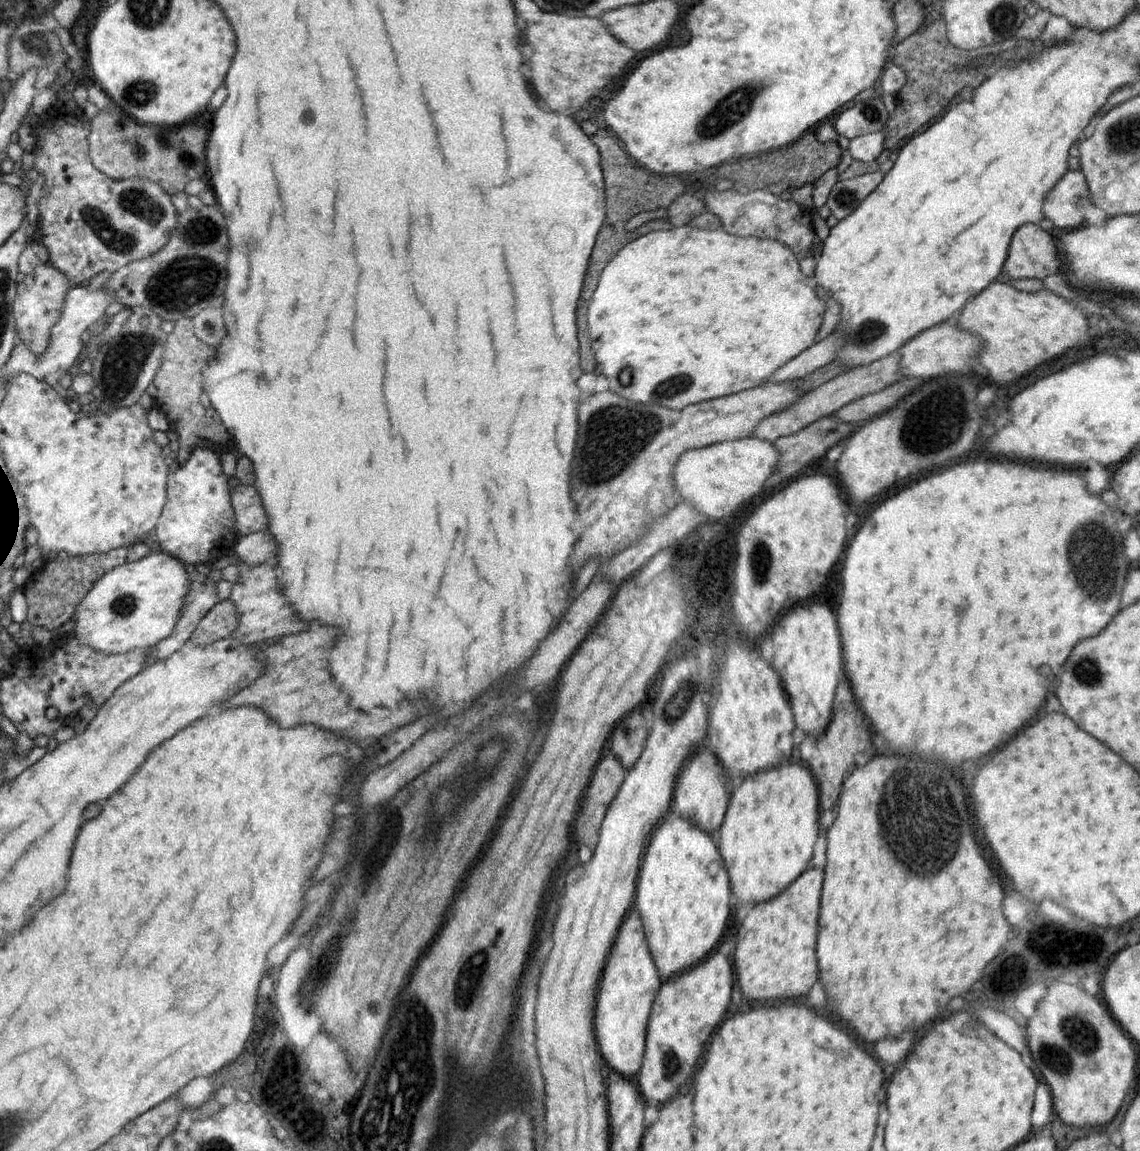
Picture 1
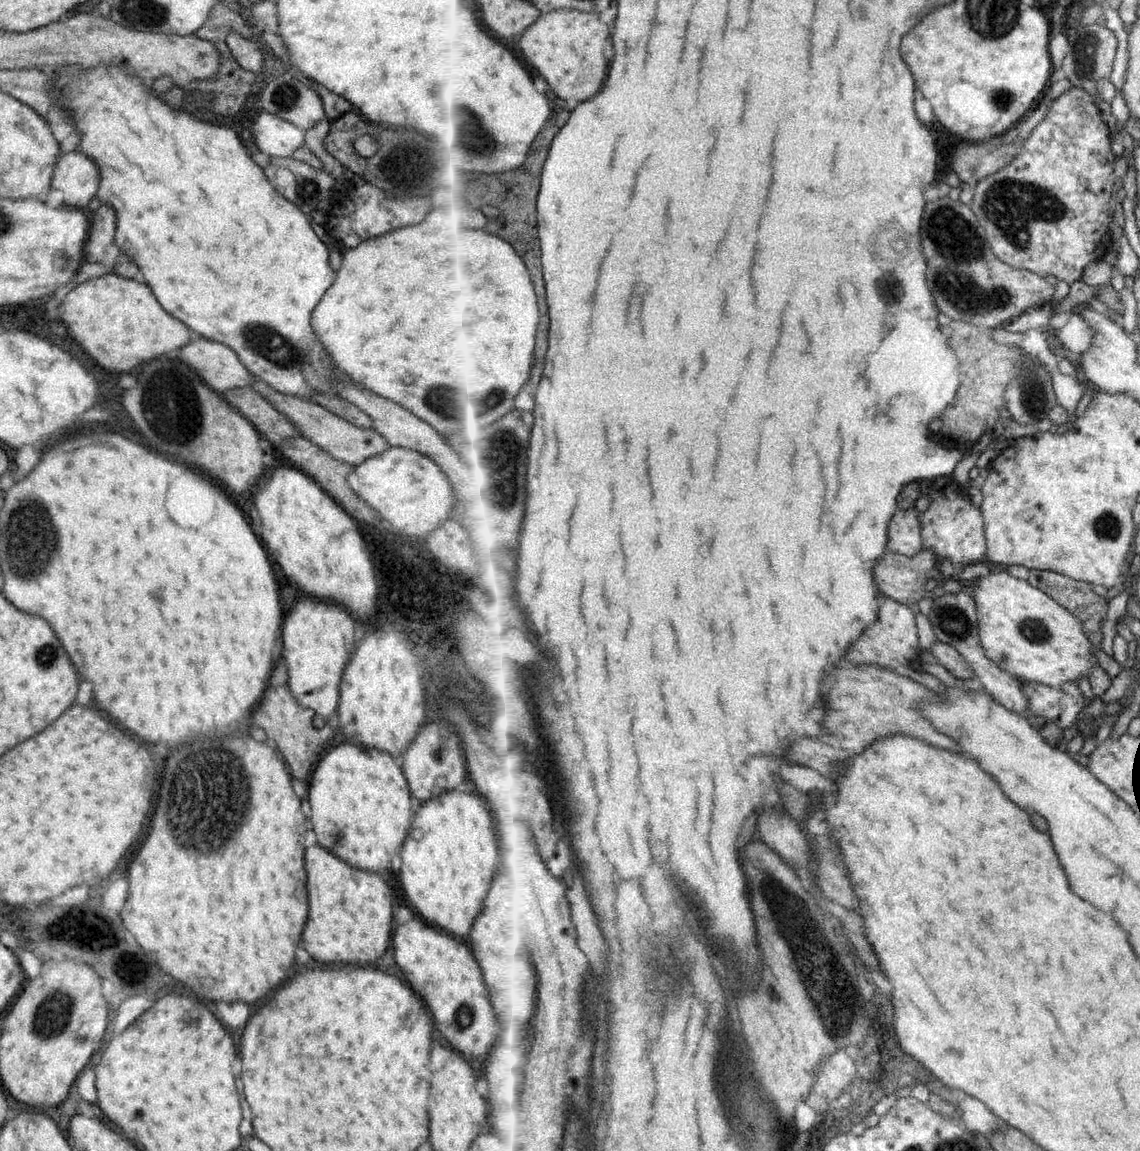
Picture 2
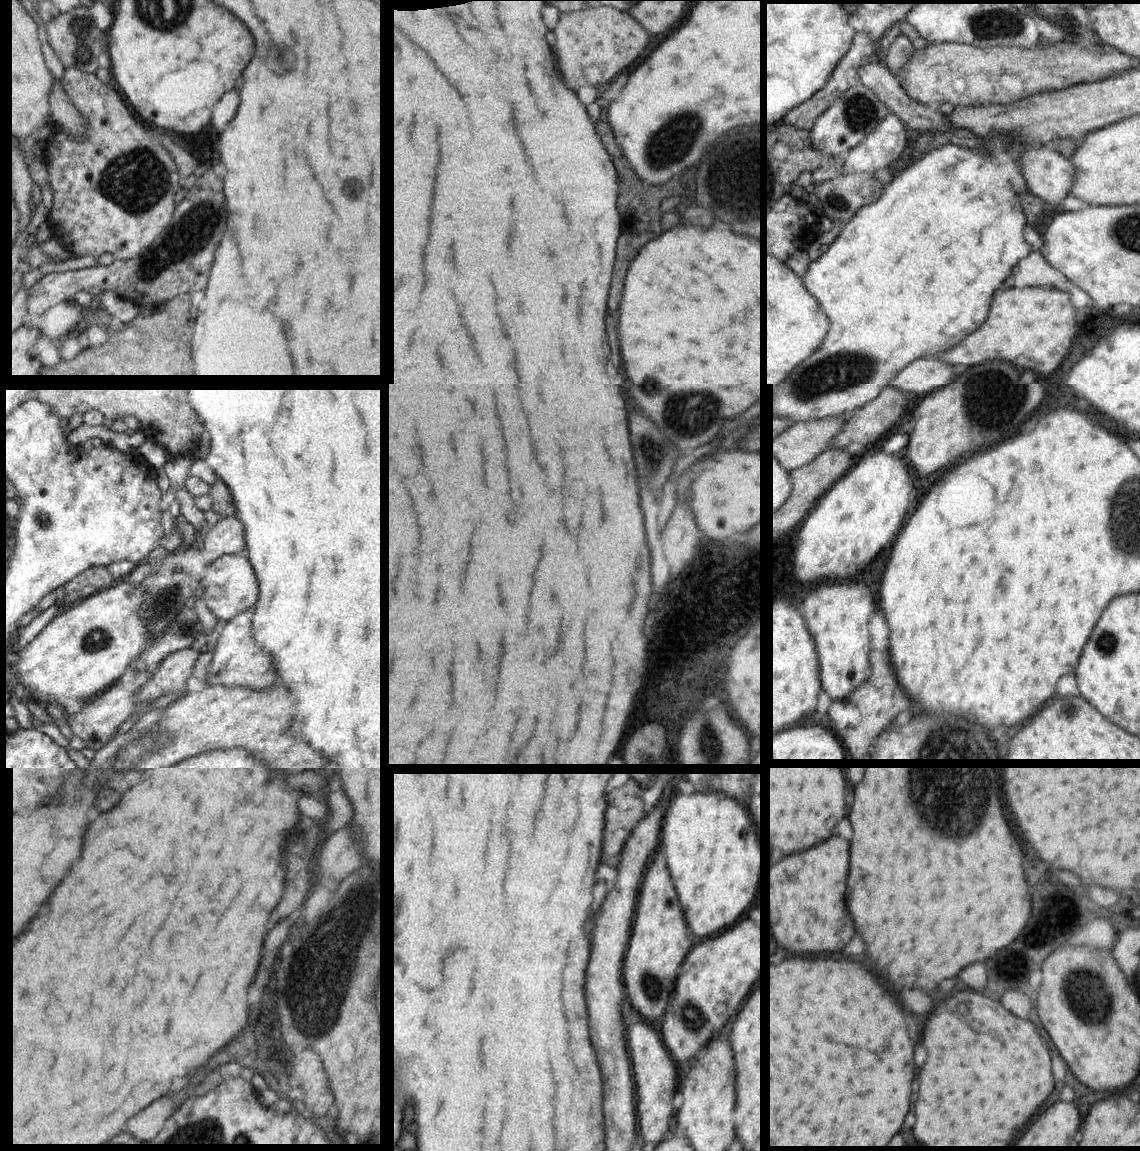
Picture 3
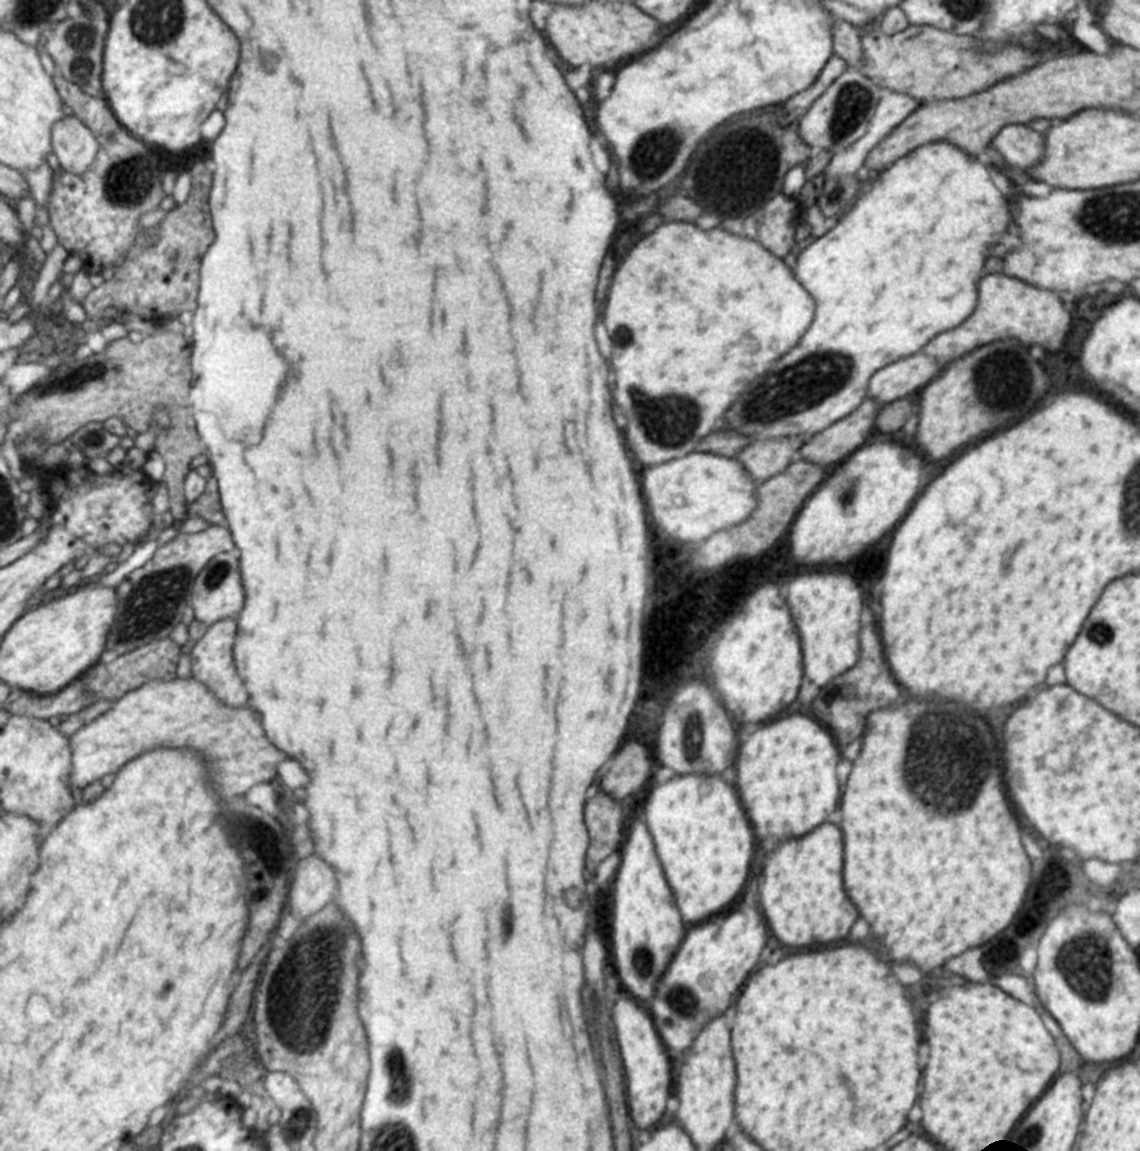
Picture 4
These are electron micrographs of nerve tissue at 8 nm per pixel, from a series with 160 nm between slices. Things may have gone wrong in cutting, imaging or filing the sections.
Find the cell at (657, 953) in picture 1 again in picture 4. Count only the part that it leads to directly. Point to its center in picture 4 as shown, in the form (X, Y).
(703, 838)

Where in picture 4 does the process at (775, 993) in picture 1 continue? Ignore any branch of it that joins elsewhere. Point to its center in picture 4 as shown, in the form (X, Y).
(801, 886)

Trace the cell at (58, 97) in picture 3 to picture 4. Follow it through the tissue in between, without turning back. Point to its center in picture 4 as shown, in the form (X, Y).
(74, 145)

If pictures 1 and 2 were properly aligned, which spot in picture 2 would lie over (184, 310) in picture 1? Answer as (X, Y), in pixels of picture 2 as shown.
(961, 317)

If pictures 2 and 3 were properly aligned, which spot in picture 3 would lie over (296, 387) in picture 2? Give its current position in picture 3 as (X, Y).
(856, 385)

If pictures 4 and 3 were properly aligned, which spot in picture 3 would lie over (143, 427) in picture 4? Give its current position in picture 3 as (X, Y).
(140, 421)

